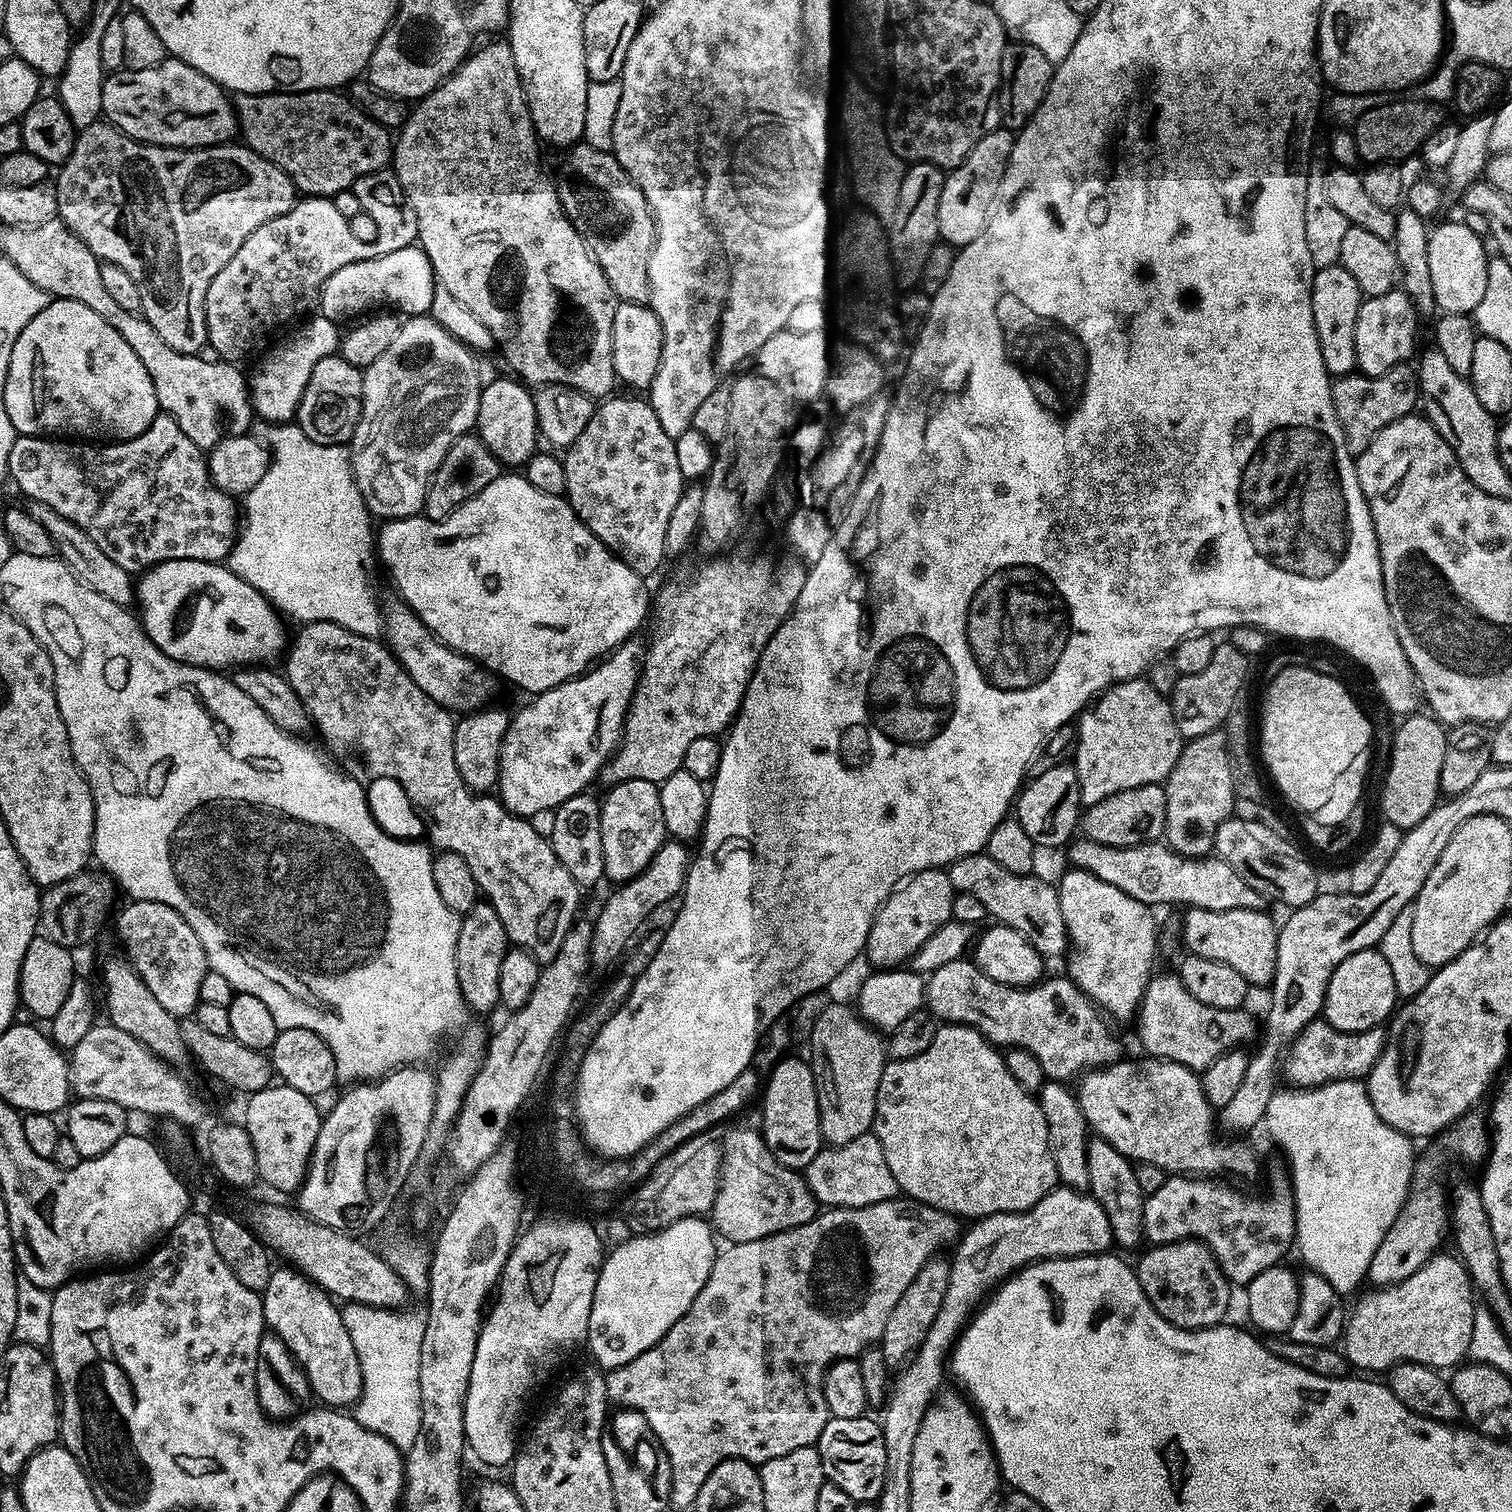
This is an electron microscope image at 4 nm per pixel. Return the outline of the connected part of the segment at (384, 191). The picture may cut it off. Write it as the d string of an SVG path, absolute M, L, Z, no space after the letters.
M383 170L368 173L359 177L352 184L351 190L358 196L363 211L378 222L378 238L374 242L362 242L350 230L348 220L343 217L332 198L327 196L305 195L297 199L293 208L286 214L278 214L270 218L270 222L262 222L242 246L238 246L238 254L214 274L214 282L210 282L210 290L206 290L206 330L208 344L215 355L225 362L240 362L247 352L256 348L256 336L268 336L275 330L276 324L288 324L295 316L303 317L311 313L312 307L322 300L324 283L334 270L342 270L342 266L350 266L350 262L374 260L382 254L397 252L403 248L413 247L418 240L418 218L402 190L402 182L398 182L395 172Z

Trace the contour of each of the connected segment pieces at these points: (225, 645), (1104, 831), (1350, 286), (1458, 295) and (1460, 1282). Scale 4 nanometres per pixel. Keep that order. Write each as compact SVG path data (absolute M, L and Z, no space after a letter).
M211 560L162 562L143 573L135 585L135 603L144 607L144 613L138 616L144 633L154 646L158 646L158 650L162 650L162 654L178 662L205 670L232 670L237 666L268 666L285 655L290 632L284 629L281 613L261 592L238 578L238 574L231 572L223 563Z
M1163 784L1134 786L1134 790L1122 790L1102 798L1102 802L1087 805L1082 816L1082 832L1089 840L1102 842L1102 846L1129 848L1139 844L1159 841L1166 826L1166 794Z
M1339 264L1315 269L1312 278L1314 326L1318 334L1318 350L1322 350L1322 366L1326 366L1329 377L1357 371L1358 350L1354 350L1354 326L1358 322L1361 299L1358 282L1354 282L1354 277Z
M1463 222L1456 224L1440 224L1431 229L1428 233L1429 262L1431 285L1434 288L1434 298L1436 299L1437 309L1441 313L1469 315L1478 306L1478 301L1482 299L1483 292L1486 291L1486 270L1490 252L1484 249L1485 241L1470 226Z
M1434 1254L1421 1268L1414 1270L1410 1278L1402 1282L1368 1290L1372 1292L1366 1293L1357 1302L1353 1312L1351 1309L1344 1326L1342 1351L1353 1369L1361 1368L1364 1374L1384 1374L1396 1364L1421 1364L1437 1370L1452 1370L1468 1356L1470 1338L1474 1334L1474 1314L1478 1307L1477 1301L1472 1301L1472 1279L1468 1277L1464 1261L1459 1256L1440 1255Z

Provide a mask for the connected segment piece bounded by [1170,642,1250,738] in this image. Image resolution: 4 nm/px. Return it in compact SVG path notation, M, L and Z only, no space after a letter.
M1229 642L1217 643L1210 662L1198 674L1181 676L1174 686L1170 697L1174 722L1178 726L1181 737L1191 738L1210 734L1223 725L1224 719L1230 712L1230 706L1238 692L1245 690L1244 679L1248 676L1249 657L1245 656Z

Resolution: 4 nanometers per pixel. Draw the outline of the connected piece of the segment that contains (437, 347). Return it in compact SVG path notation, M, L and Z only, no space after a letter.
M431 315L409 316L401 323L398 338L394 338L394 342L390 342L390 346L386 346L386 350L382 350L382 354L378 354L378 358L374 358L374 362L363 369L363 373L364 405L360 411L360 421L350 441L352 473L356 479L358 490L373 517L384 516L380 518L389 521L421 515L424 511L424 499L428 493L428 484L432 480L433 474L438 470L442 458L446 458L450 446L454 446L454 442L458 442L458 438L469 435L476 427L476 415L478 414L478 402L482 387L477 353L460 341L458 337L452 336L438 321L432 319Z

